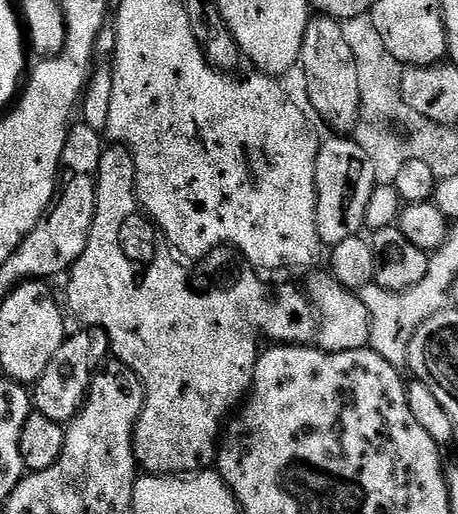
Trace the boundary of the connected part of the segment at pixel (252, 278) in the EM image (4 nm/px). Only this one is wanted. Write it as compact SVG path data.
M113 144L106 147L99 158L99 170L95 177L97 197L95 198L95 218L89 231L89 241L80 258L73 263L68 273L69 308L68 311L78 316L82 325L90 328L101 328L107 334L112 355L122 364L126 364L140 378L147 393L147 414L137 420L137 428L133 431L133 452L137 456L137 467L142 473L151 476L188 476L190 472L203 472L212 469L217 462L217 450L221 433L234 411L233 404L240 405L248 397L255 378L255 366L259 349L262 347L261 336L277 346L305 346L317 334L317 310L312 300L300 287L285 288L278 300L273 300L269 288L260 280L258 269L254 268L236 248L222 246L210 256L200 261L198 272L189 272L190 265L182 262L170 248L168 240L161 234L160 228L145 215L135 191L135 173L133 155L124 144Z

